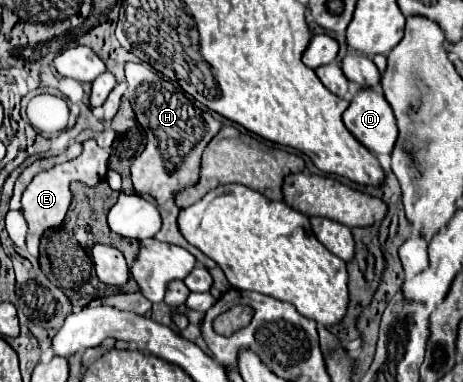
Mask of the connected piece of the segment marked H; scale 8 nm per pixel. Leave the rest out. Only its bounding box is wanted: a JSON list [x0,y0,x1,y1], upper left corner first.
[125,62,223,268]

